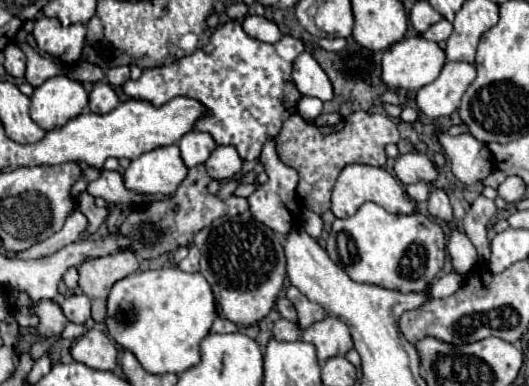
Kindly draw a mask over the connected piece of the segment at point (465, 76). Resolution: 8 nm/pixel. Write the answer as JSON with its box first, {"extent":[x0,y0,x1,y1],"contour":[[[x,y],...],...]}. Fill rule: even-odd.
{"extent":[416,61,476,119],"contour":[[[448,61],[434,83],[418,89],[416,105],[430,119],[450,115],[460,107],[460,99],[474,79],[476,67],[472,63]]]}

